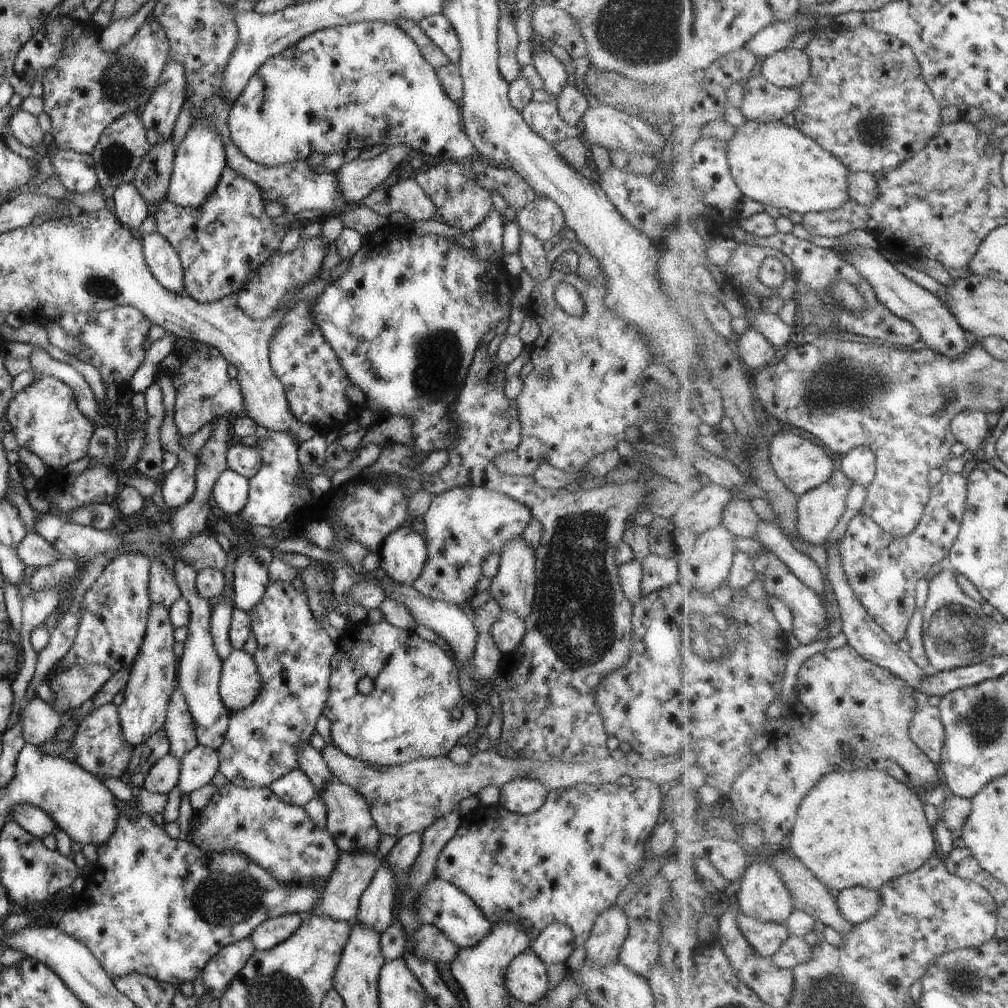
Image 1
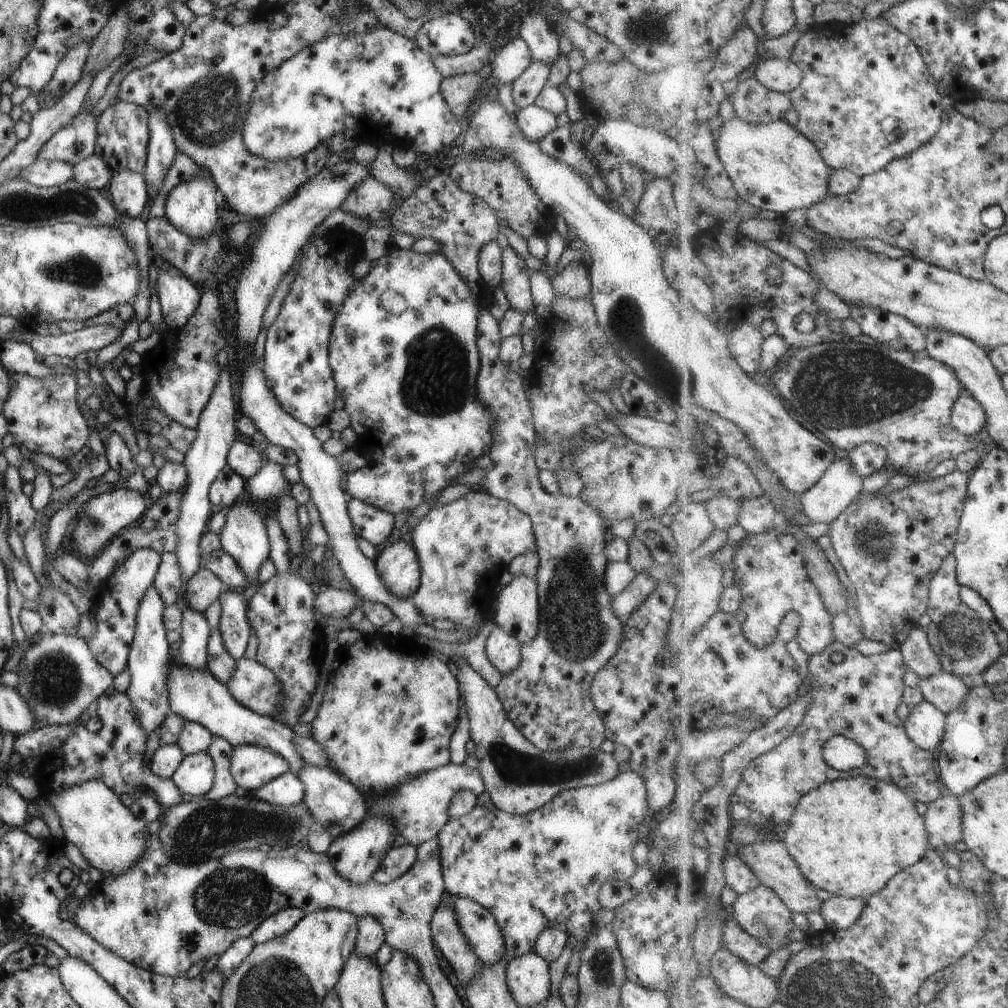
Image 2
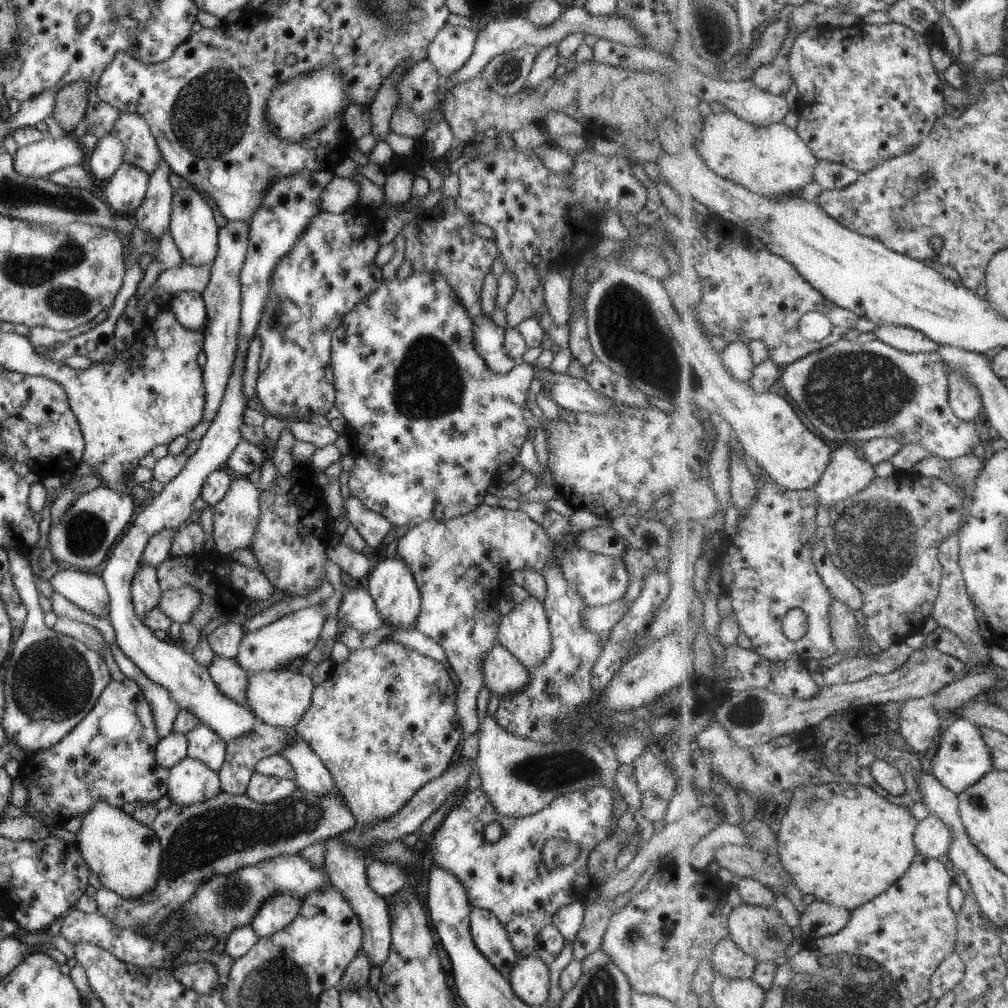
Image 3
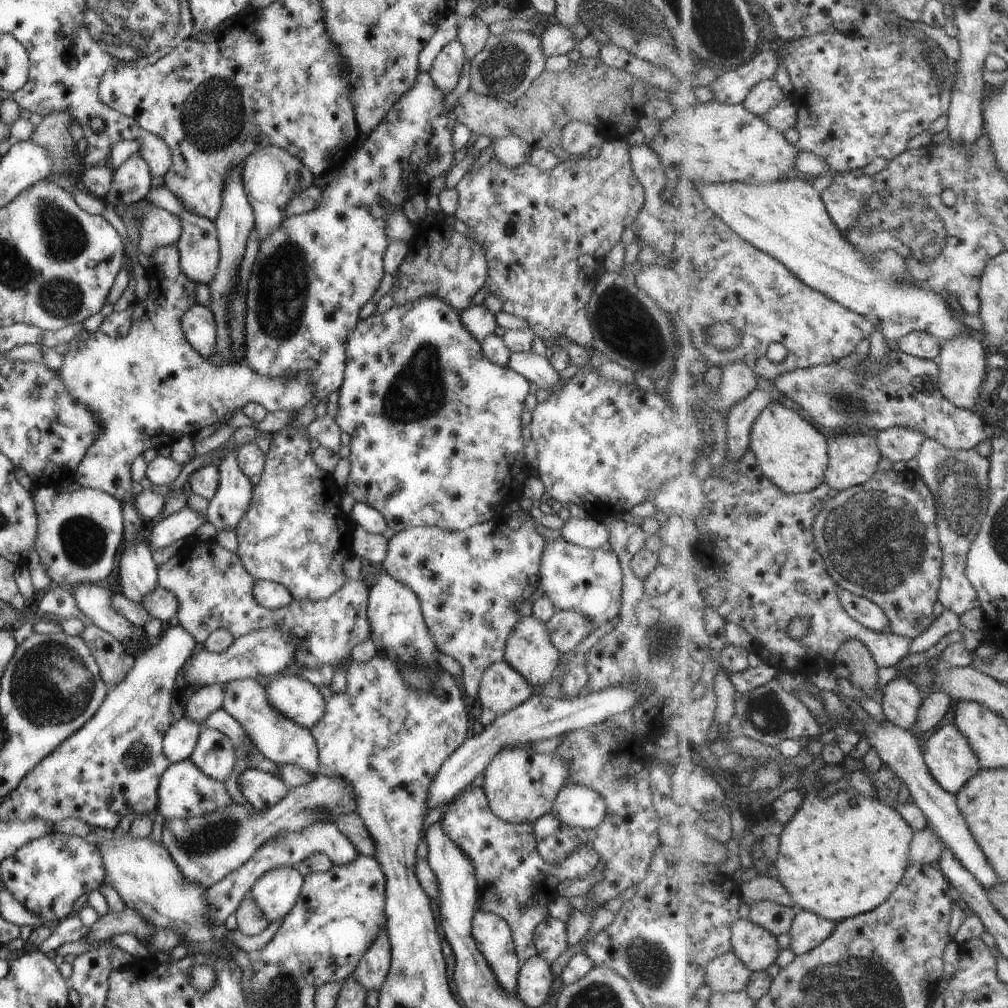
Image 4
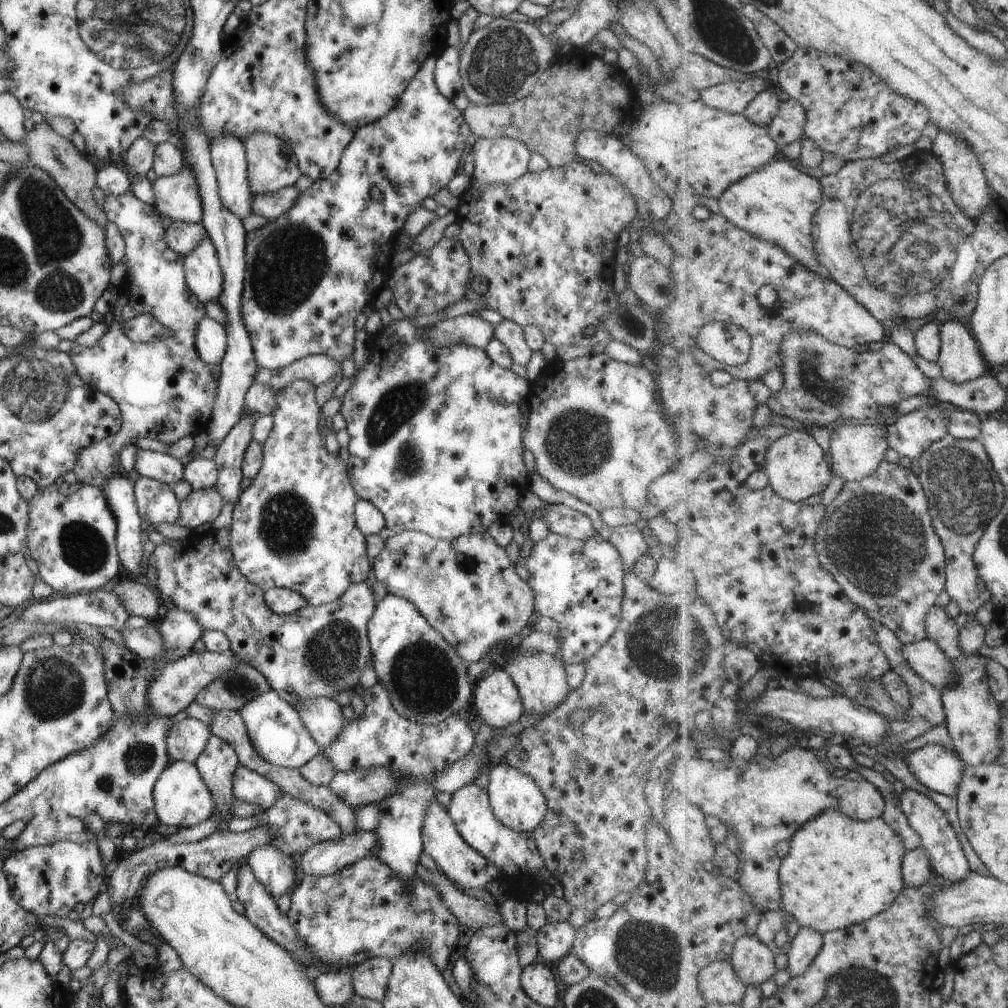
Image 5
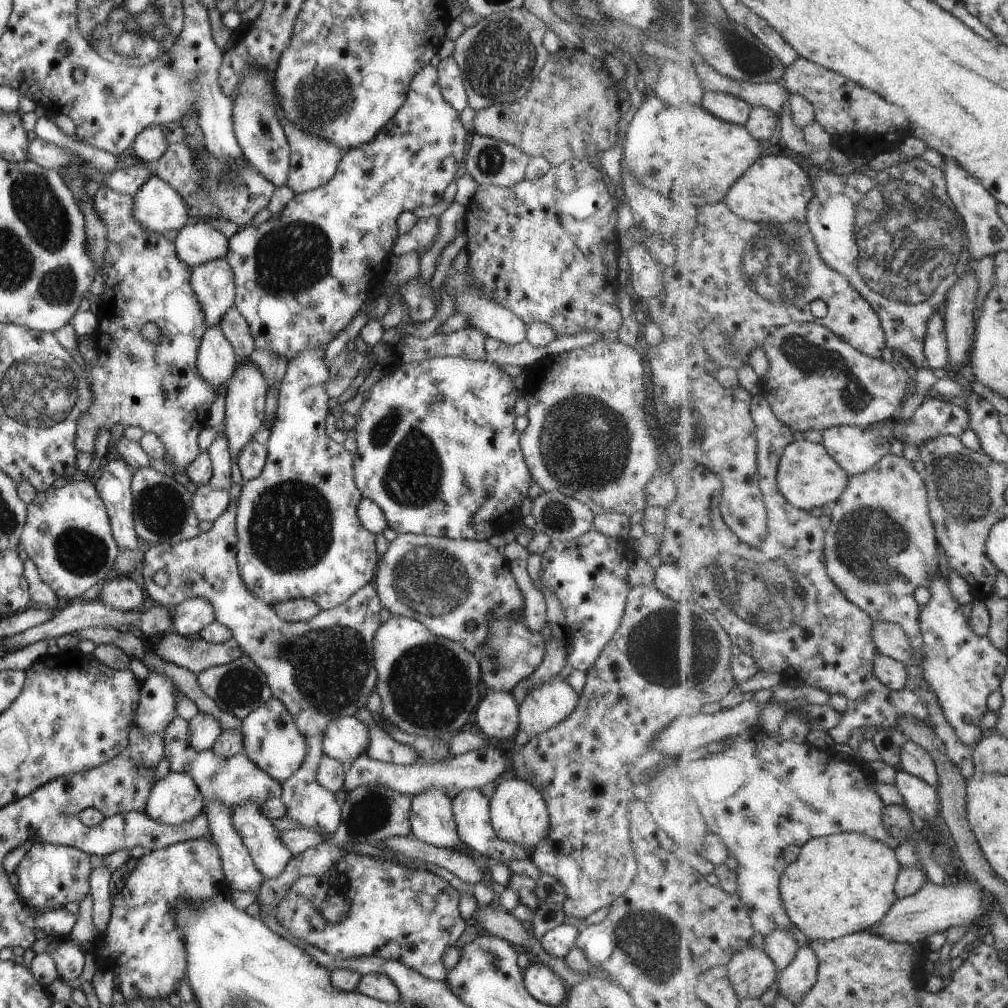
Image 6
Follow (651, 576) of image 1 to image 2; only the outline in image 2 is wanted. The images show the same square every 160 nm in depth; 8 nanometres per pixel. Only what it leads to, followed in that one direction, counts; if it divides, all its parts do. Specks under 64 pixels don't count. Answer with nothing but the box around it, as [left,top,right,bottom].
[613,570,657,616]

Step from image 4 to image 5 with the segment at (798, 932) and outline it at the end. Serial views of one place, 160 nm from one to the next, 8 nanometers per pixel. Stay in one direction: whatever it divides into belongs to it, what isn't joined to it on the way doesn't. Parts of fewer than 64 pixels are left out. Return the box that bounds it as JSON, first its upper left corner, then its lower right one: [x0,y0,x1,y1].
[788,928,824,976]

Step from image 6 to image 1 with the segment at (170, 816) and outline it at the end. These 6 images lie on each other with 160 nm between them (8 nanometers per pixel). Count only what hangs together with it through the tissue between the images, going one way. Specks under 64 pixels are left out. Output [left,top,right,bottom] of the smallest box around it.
[176,745,217,796]

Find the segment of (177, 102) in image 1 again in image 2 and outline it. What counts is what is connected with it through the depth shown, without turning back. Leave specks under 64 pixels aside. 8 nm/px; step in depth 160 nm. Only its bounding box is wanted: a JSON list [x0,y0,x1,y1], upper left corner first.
[143,108,176,204]

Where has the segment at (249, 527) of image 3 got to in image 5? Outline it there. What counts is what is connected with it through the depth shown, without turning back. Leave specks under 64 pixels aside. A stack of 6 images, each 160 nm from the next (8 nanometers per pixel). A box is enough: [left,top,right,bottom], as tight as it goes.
[212,408,253,504]

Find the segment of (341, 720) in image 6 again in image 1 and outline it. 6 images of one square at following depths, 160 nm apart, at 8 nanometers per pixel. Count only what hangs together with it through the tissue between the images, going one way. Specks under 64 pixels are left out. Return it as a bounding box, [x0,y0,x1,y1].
[218,649,261,710]

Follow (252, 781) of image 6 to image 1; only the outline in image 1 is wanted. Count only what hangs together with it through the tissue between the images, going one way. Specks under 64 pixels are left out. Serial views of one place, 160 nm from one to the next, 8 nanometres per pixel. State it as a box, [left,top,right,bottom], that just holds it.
[266,769,316,807]

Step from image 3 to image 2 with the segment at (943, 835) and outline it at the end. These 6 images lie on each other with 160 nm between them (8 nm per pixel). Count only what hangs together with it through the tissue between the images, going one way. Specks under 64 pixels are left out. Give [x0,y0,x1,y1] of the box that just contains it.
[923,794,963,852]

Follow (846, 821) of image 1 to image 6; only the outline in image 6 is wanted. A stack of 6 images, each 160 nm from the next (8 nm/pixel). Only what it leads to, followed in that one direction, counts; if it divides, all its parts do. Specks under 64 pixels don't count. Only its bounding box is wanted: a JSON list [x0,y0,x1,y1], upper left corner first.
[780,833,902,942]

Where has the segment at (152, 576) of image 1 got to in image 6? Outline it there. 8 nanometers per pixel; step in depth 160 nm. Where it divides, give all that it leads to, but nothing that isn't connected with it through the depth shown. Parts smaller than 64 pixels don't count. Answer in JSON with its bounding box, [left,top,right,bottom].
[141,500,381,834]

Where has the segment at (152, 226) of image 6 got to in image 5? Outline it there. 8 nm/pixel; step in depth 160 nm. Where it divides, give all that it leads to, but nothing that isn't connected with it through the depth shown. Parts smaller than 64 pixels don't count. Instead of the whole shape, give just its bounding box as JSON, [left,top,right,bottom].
[150,156,202,224]

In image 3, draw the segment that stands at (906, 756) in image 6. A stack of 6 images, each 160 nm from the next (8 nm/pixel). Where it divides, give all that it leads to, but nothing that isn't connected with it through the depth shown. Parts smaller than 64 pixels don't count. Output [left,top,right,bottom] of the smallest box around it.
[928,718,995,795]

